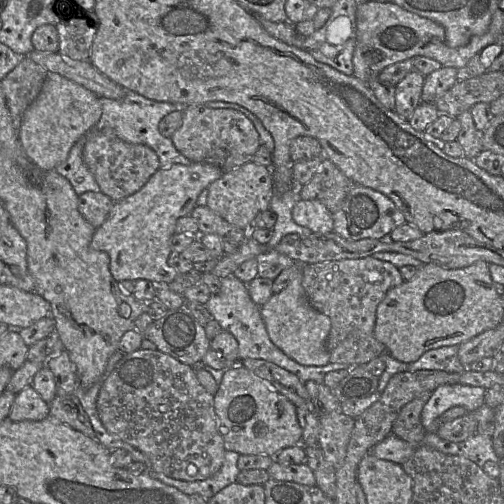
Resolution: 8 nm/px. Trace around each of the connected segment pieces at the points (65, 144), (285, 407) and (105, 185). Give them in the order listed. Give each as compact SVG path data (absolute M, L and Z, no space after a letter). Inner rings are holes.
M48 73L39 95L22 117L20 143L33 163L52 170L68 157L73 145L99 122L101 115L99 96L60 74Z
M245 367L225 370L213 397L226 450L240 455L273 456L284 448L303 442L295 405Z
M95 130L87 136L84 162L100 186L100 190L114 202L139 191L160 167L158 155L143 144L120 139L112 130Z

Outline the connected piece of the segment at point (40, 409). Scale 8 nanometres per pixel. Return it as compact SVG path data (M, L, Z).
M30 386L16 394L8 415L12 421L42 421L48 417L49 404Z

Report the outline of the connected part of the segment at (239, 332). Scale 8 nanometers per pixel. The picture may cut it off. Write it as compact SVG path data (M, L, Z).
M233 275L222 278L220 291L218 294L212 295L204 306L221 328L228 331L237 340L240 361L247 358L266 360L295 374L303 383L312 380L318 384L324 383L325 375L328 372L350 370L356 367L344 363L329 363L325 366L304 366L289 358L271 341L261 315L261 307L252 300L247 284Z

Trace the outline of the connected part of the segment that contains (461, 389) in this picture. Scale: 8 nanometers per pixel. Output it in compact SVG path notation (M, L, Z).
M441 385L430 393L421 412L421 423L428 433L437 433L440 416L454 406L474 412L484 404L486 389L469 385Z

